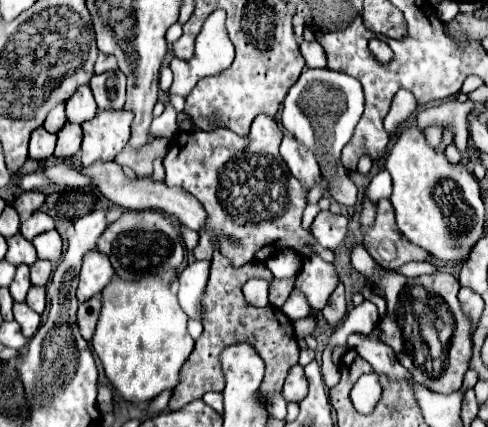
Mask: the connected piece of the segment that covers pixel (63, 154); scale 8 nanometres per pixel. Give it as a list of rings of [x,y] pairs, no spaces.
[[[66,122],[64,128],[58,132],[58,144],[56,144],[54,156],[60,158],[60,160],[72,158],[72,156],[78,154],[80,144],[82,144],[82,128],[80,128],[80,124]]]

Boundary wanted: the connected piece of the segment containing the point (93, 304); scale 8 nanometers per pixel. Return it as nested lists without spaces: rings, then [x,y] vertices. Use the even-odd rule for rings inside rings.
[[[94,296],[92,300],[86,300],[84,304],[80,304],[78,308],[78,328],[84,340],[92,340],[94,330],[96,330],[96,322],[100,316],[100,308],[102,308],[102,298]]]

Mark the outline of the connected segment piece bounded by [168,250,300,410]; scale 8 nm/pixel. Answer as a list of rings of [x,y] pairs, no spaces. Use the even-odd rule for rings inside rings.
[[[218,250],[214,252],[210,278],[208,278],[208,284],[204,290],[204,300],[202,300],[204,332],[196,340],[196,348],[182,368],[184,370],[182,372],[182,384],[172,392],[168,410],[180,410],[188,402],[202,398],[210,390],[222,392],[224,376],[222,376],[222,368],[220,368],[220,352],[228,344],[238,344],[238,342],[252,344],[258,350],[258,354],[264,356],[266,376],[264,376],[264,382],[260,386],[260,400],[268,402],[276,392],[282,390],[282,384],[284,384],[288,370],[294,364],[298,364],[300,348],[296,344],[294,328],[292,328],[290,320],[282,314],[282,310],[272,308],[272,306],[256,308],[244,300],[242,286],[250,278],[272,280],[272,272],[266,268],[266,264],[260,264],[260,262],[248,262],[240,268],[234,268]]]

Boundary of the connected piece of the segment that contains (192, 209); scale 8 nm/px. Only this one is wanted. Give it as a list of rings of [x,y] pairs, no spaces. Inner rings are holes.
[[[96,162],[88,168],[70,164],[72,168],[78,168],[80,172],[84,172],[86,176],[90,176],[94,180],[94,184],[100,188],[100,192],[114,204],[126,208],[126,210],[156,210],[156,212],[166,212],[166,216],[178,220],[180,224],[192,228],[192,230],[200,230],[206,222],[206,212],[202,208],[202,204],[190,194],[184,192],[184,188],[168,188],[162,182],[156,182],[154,178],[136,178],[136,180],[128,180],[122,172],[122,168],[116,162]]]

